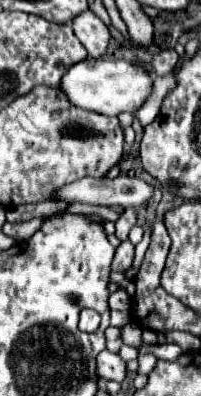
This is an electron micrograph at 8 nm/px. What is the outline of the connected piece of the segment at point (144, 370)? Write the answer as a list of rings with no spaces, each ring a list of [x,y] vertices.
[[[140,353],[140,357],[138,357],[138,363],[140,363],[140,367],[138,367],[138,373],[142,373],[142,375],[148,375],[154,367],[156,367],[156,355],[152,355],[152,353]]]

